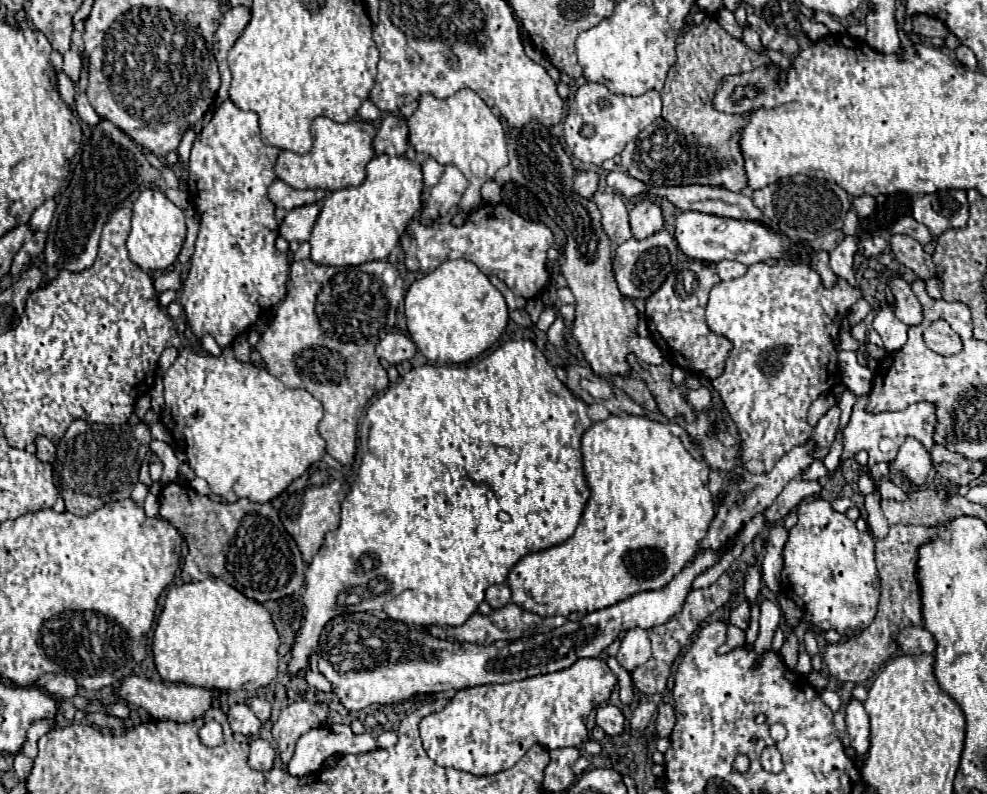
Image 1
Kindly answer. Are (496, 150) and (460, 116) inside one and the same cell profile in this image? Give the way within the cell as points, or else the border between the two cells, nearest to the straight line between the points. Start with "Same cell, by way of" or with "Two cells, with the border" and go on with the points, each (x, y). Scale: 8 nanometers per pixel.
Same cell, by way of (477, 146), (465, 118)

